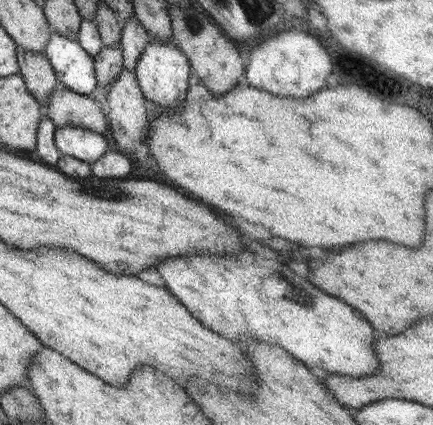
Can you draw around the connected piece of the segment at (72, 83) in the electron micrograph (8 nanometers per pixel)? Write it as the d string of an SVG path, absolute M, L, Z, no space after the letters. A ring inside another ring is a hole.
M52 31L43 52L61 85L81 95L94 95L97 87L94 59L76 39Z

